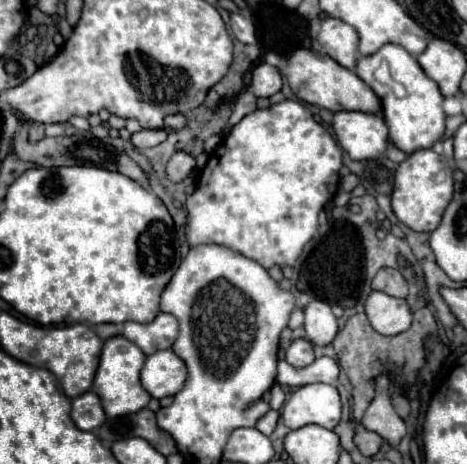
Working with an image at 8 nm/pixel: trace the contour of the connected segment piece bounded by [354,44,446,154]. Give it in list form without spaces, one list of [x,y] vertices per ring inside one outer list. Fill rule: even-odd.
[[[386,44],[372,56],[362,56],[354,70],[380,98],[384,120],[388,124],[390,142],[406,154],[412,154],[420,148],[432,148],[436,140],[444,134],[446,114],[442,110],[444,96],[438,90],[438,84],[426,78],[424,70],[418,66],[416,58],[408,54],[398,44]]]

